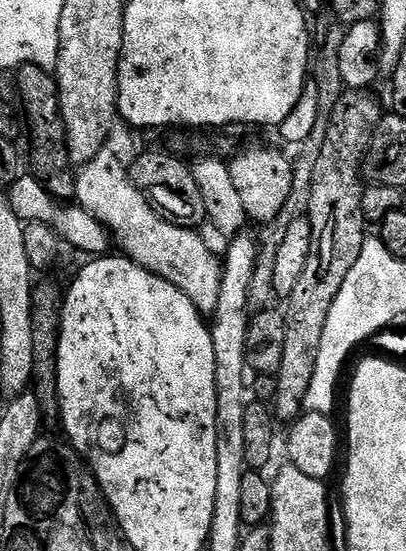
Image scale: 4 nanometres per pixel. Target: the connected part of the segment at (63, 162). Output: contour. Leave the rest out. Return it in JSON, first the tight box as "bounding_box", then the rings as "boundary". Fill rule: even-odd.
{"bounding_box":[17,65,76,203],"boundary":[[[22,65],[17,70],[19,77],[19,97],[23,100],[21,113],[25,118],[25,129],[31,132],[31,169],[52,197],[60,203],[67,203],[75,195],[76,170],[71,163],[67,150],[67,132],[61,115],[61,99],[59,98],[59,83],[52,70],[42,69],[36,65]]]}

